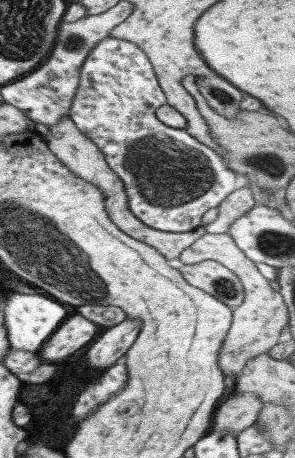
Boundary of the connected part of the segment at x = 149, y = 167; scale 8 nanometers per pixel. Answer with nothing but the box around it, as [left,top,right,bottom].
[68,35,237,233]

